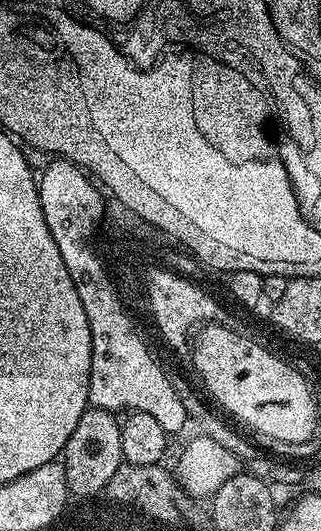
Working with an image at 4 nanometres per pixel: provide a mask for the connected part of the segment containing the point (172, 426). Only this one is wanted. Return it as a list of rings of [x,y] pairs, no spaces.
[[[62,158],[49,161],[37,180],[38,198],[45,223],[56,239],[56,247],[60,247],[60,259],[64,259],[68,275],[72,275],[76,295],[80,295],[84,315],[88,315],[88,331],[92,339],[89,404],[96,409],[107,409],[115,415],[123,411],[152,415],[168,435],[177,435],[186,419],[180,395],[176,395],[174,390],[175,382],[166,378],[165,371],[158,366],[157,359],[142,342],[137,327],[126,314],[127,306],[114,290],[103,258],[102,261],[98,258],[90,242],[104,217],[105,196],[99,186],[71,161]]]

